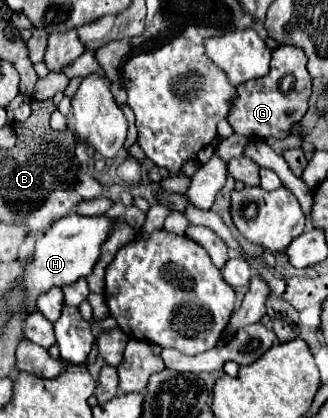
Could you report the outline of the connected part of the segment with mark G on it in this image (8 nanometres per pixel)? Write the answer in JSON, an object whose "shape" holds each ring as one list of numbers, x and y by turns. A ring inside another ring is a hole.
{"shape":[[280,45,272,51,270,73,260,79,250,79,236,87,236,97,230,105,228,123,234,133,242,137,274,137,286,139,292,133,292,127,300,123,308,111,308,101,312,95,312,77,306,71,304,51,292,45]]}

